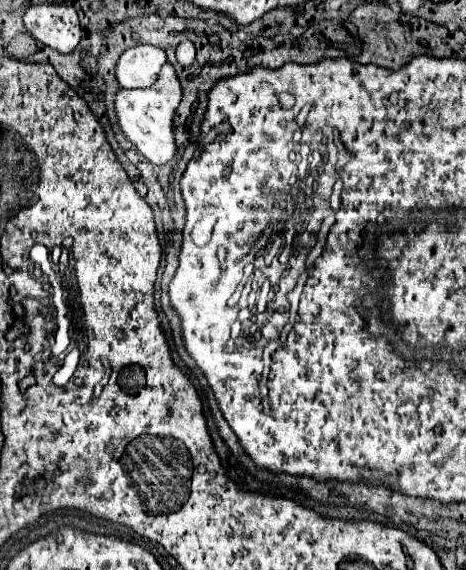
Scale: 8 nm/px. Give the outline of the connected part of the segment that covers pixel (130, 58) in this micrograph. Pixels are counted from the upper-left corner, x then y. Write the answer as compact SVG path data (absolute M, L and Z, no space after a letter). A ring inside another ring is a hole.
M133 46L117 62L117 80L121 88L149 88L165 62L165 50L159 46Z

